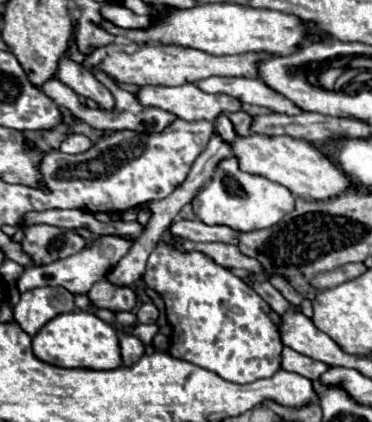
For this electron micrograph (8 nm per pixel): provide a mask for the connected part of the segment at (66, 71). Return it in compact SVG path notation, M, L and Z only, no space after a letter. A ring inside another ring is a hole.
M69 58L59 60L57 78L63 84L67 84L69 88L73 88L77 94L95 100L99 104L99 108L103 108L103 110L111 110L115 104L111 92L101 82L97 82L93 74Z

